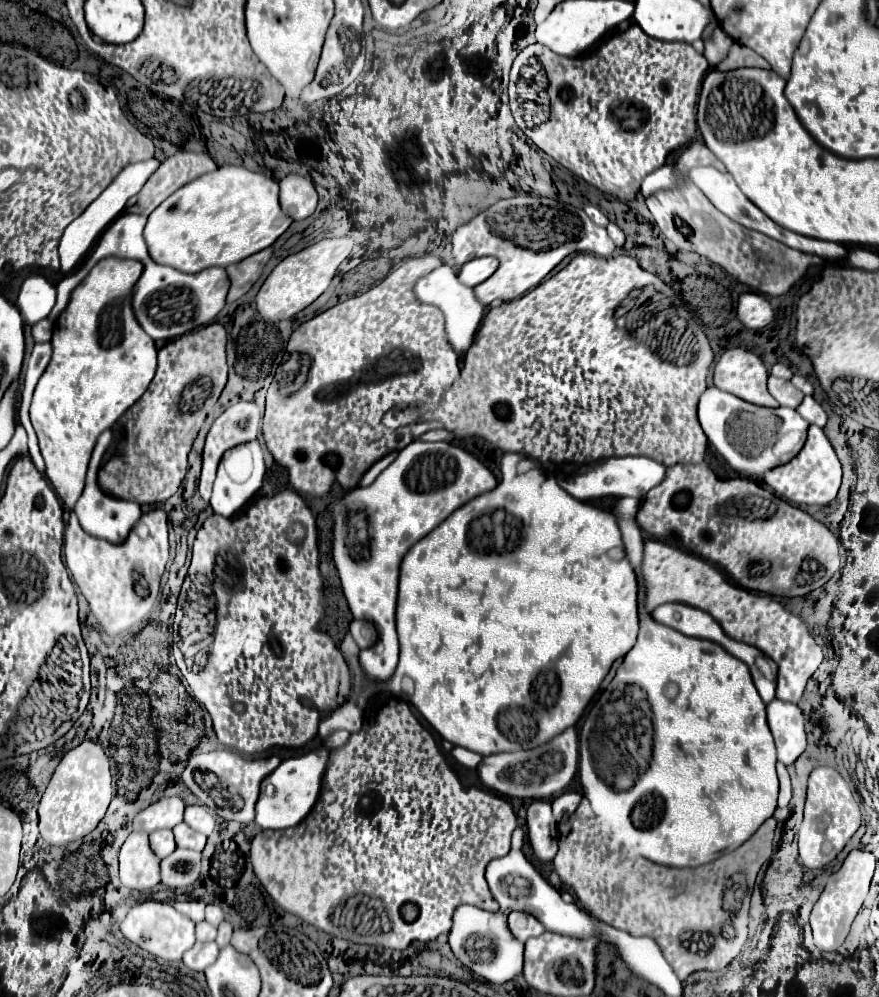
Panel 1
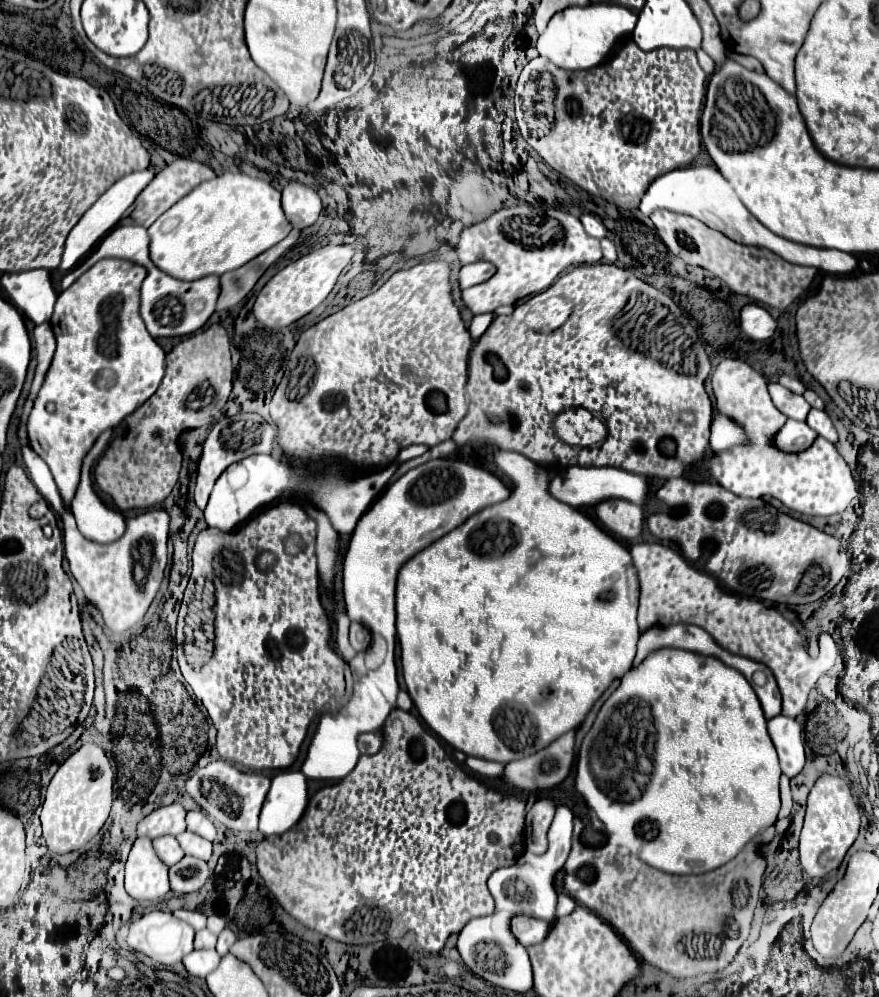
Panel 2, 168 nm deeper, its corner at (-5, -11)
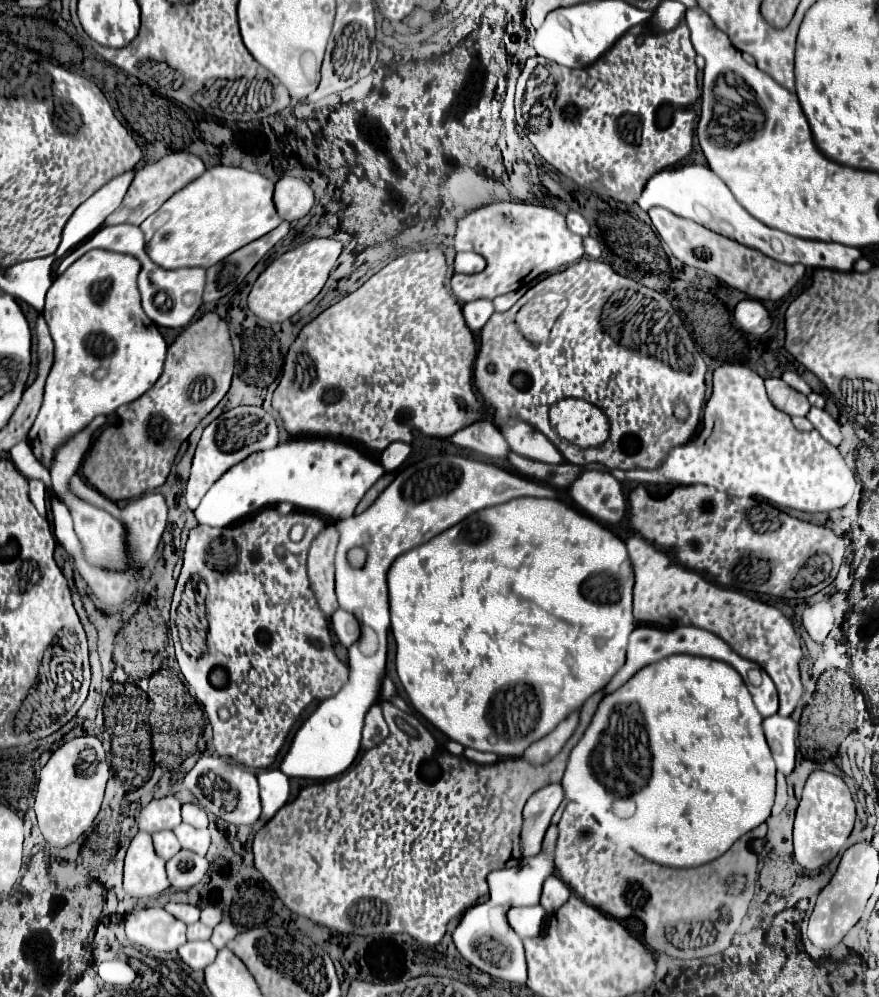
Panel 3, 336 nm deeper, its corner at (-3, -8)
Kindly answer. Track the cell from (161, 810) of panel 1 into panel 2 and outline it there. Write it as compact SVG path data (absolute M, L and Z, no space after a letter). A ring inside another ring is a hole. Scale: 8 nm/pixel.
M170 804L154 810L138 824L138 836L146 838L162 838L162 836L174 836L182 834L186 830L186 810L182 804ZM170 834L170 835L166 835ZM160 836L160 837L158 837Z

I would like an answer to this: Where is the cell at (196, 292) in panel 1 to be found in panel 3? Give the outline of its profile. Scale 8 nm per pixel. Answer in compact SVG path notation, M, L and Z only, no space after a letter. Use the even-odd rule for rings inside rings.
M142 263L140 275L138 275L138 289L142 293L142 307L146 315L160 327L186 327L198 307L202 305L202 291L206 283L206 271L202 267L182 267L182 269L162 269L156 263ZM192 293L194 303L186 305L184 295Z

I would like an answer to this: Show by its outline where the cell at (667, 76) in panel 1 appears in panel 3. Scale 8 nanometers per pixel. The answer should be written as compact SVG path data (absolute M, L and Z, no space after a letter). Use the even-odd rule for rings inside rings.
M686 21L672 31L660 31L652 35L648 33L644 35L642 43L636 43L636 35L638 33L634 31L622 35L622 39L618 39L614 47L610 47L610 51L606 51L606 55L596 59L596 63L592 63L590 67L566 69L552 63L550 67L546 67L550 77L542 77L542 81L538 81L534 89L528 89L528 81L538 79L538 67L542 67L542 63L530 61L526 65L526 71L522 73L522 83L516 87L516 109L520 127L524 127L526 137L532 141L538 153L554 169L558 169L562 175L576 181L578 185L586 189L598 189L602 197L624 203L634 203L652 175L666 167L672 167L692 151L696 123L694 105L700 98L698 68L694 63L696 51L690 43ZM536 117L538 121L540 117L544 117L548 129L534 127Z

